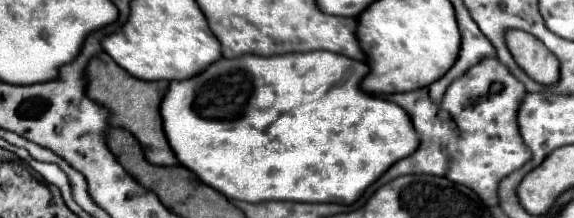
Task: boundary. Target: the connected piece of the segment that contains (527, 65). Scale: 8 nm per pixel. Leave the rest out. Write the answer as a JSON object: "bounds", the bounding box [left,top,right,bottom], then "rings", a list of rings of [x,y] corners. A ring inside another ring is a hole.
{"bounds":[506,30,558,86],"rings":[[[508,30],[506,32],[506,46],[510,54],[514,56],[516,64],[536,82],[550,86],[558,78],[558,62],[552,52],[546,50],[546,46],[532,38],[528,32],[520,30]]]}

